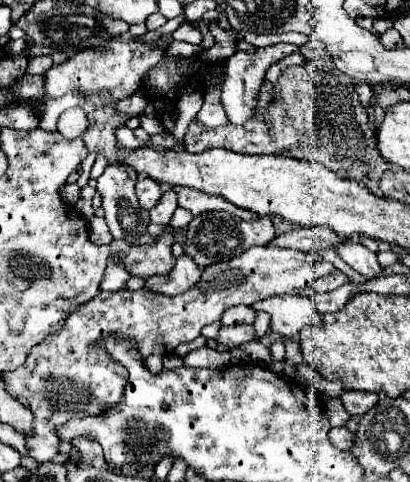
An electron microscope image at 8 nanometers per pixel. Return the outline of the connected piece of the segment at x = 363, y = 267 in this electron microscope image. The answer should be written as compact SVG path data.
M345 240L341 244L335 244L333 250L341 256L343 262L347 262L353 270L357 270L367 278L377 278L383 274L381 266L377 264L377 254L369 252L361 242Z

